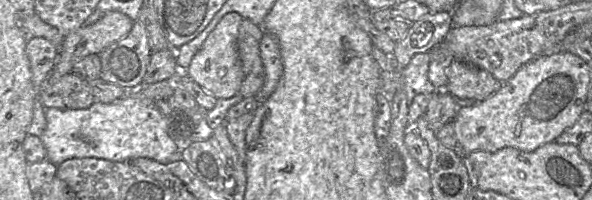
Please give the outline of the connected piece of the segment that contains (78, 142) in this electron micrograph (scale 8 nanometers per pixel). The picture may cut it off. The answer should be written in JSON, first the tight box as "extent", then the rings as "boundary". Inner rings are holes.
{"extent":[40,79,178,165],"boundary":[[[175,79],[143,84],[136,90],[110,104],[94,102],[86,109],[61,110],[46,108],[46,128],[40,139],[47,159],[60,165],[72,158],[98,158],[114,162],[128,162],[148,158],[161,164],[170,162],[178,145],[172,138],[173,117],[166,117],[156,107],[157,100],[172,100]]]}

